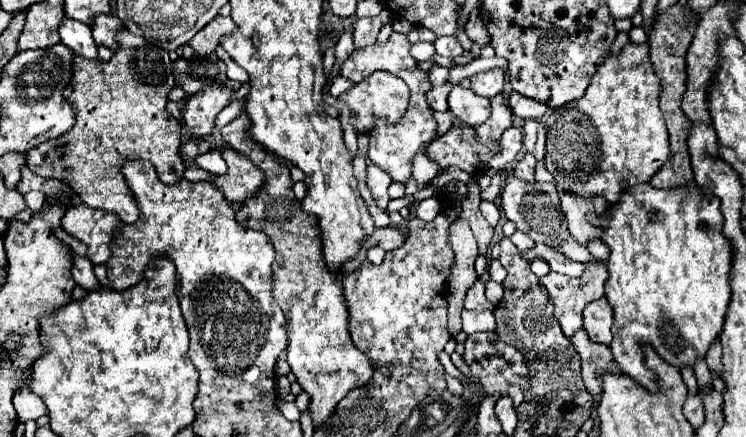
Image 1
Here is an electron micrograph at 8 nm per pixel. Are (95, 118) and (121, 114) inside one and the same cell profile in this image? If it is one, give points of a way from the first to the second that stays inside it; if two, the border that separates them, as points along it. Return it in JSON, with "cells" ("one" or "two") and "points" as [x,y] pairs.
{"cells":"one","points":[[97,114]]}

